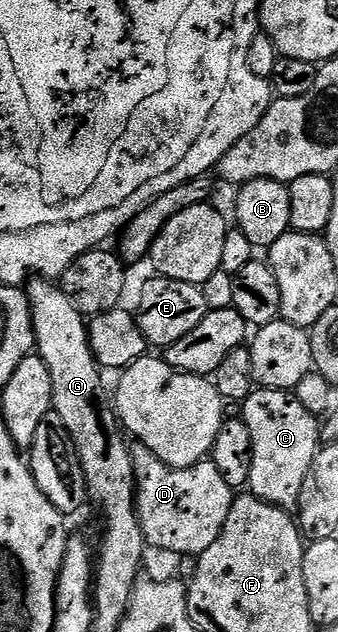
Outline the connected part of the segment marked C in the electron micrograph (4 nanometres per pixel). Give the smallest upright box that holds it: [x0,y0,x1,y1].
[240,388,320,511]

